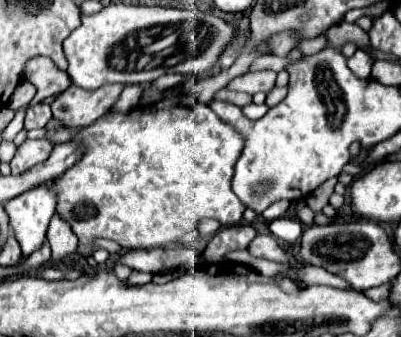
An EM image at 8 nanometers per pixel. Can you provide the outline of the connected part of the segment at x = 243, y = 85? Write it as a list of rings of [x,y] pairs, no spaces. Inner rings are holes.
[[[265,69],[265,71],[239,75],[227,87],[233,91],[245,91],[245,93],[253,95],[257,91],[269,91],[275,85],[275,79],[277,79],[277,73],[271,69]]]

